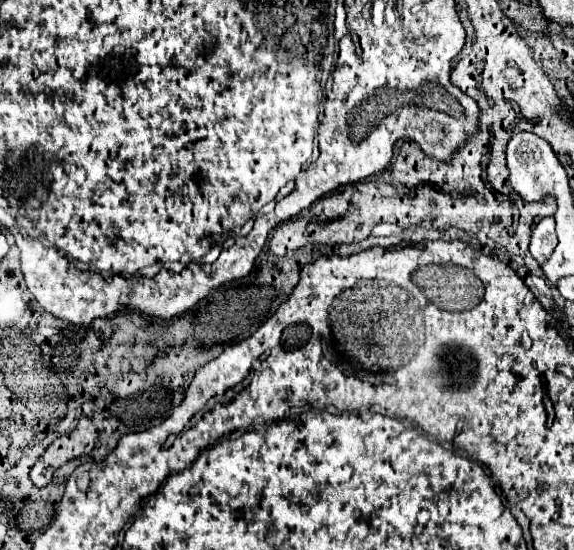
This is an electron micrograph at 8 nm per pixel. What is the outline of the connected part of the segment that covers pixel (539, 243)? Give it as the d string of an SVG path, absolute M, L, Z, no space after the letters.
M546 217L546 219L542 219L536 225L536 229L532 233L530 253L532 253L532 257L538 263L542 263L544 259L548 259L552 255L552 251L554 251L556 245L558 245L558 239L556 239L556 223L554 223L554 219Z

